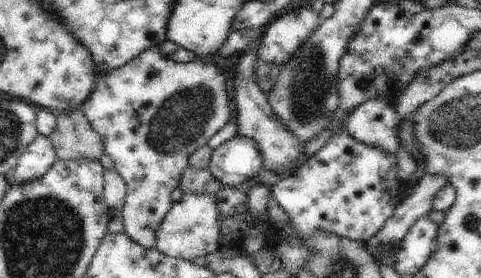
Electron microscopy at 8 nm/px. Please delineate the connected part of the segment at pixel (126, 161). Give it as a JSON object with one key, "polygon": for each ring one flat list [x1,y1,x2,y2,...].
{"polygon":[[153,46,125,65,98,75,94,91,81,105,81,111,103,138,105,153,115,163,113,169,125,180,126,196,121,211,124,232,145,249,156,249,157,230,174,204,171,193,188,168,190,155,229,123,231,109,227,90,227,77,217,64,201,60,178,62,167,57,161,46]]}

